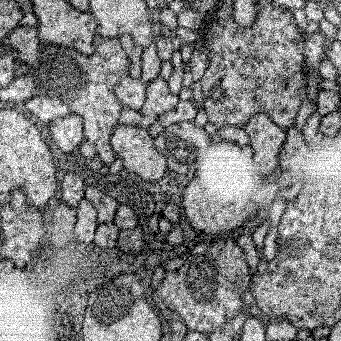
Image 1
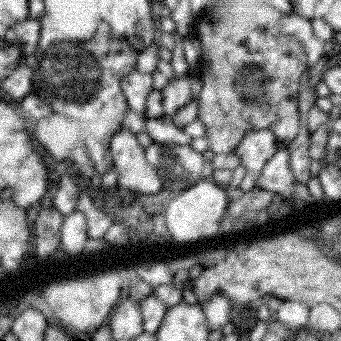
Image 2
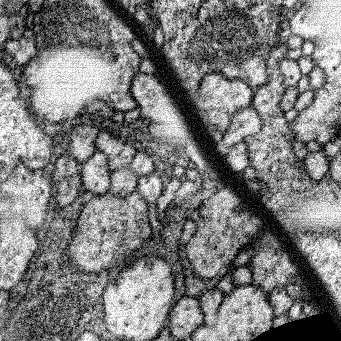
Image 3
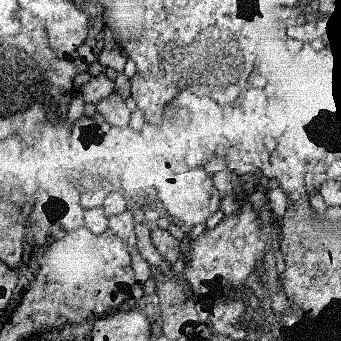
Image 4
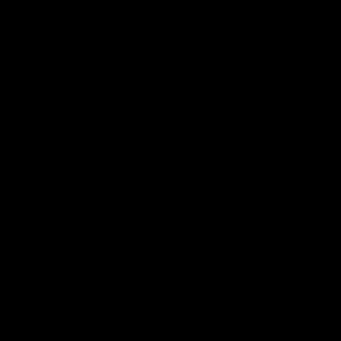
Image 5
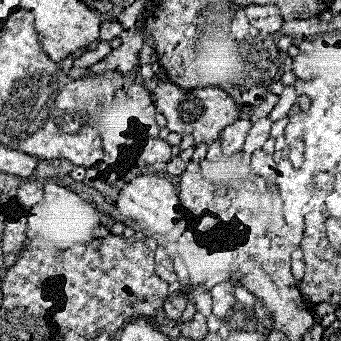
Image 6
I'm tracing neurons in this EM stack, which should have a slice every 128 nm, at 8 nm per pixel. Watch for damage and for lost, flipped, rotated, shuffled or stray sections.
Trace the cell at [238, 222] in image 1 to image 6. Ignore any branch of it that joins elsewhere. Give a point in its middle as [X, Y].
[152, 203]

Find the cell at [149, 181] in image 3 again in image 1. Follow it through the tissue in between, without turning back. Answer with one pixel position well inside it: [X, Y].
[132, 242]

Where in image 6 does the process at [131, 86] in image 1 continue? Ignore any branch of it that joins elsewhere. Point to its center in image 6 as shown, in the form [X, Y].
[138, 98]

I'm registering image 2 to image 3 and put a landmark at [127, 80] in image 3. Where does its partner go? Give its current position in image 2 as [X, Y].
[111, 129]

